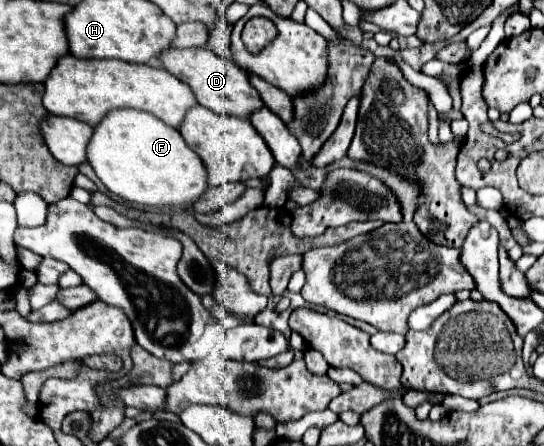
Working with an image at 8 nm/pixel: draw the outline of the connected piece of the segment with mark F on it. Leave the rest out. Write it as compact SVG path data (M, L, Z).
M116 108L110 110L92 130L92 138L86 146L86 162L112 194L144 206L190 206L206 192L208 184L200 156L188 148L176 128L160 122L154 114L136 108Z

